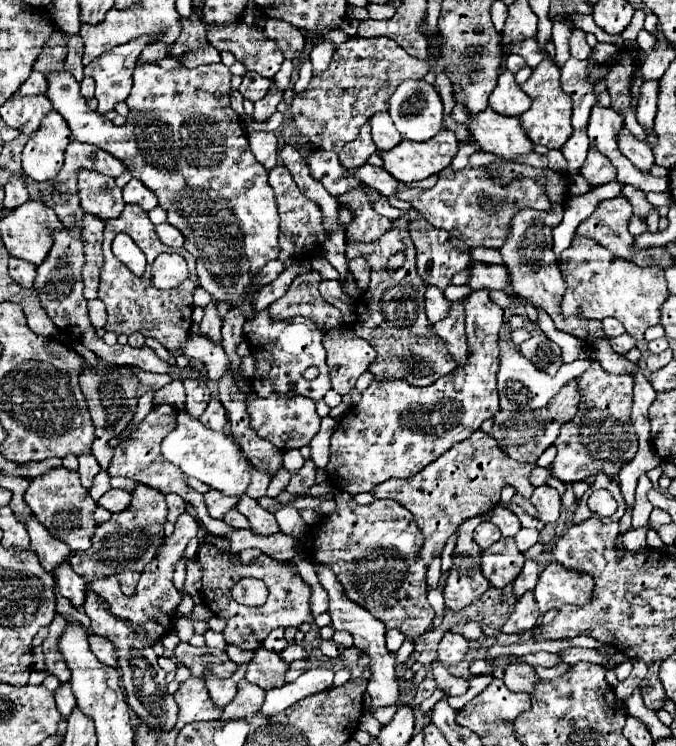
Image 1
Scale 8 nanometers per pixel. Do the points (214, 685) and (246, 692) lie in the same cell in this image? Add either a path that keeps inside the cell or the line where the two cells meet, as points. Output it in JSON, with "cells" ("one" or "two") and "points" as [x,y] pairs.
{"cells":"two","points":[[224,707],[235,698],[237,682],[245,679]]}

